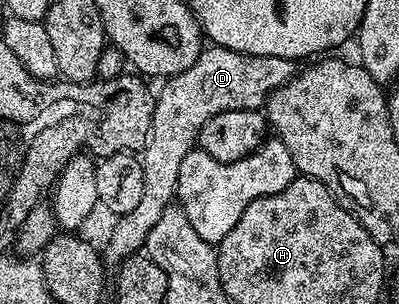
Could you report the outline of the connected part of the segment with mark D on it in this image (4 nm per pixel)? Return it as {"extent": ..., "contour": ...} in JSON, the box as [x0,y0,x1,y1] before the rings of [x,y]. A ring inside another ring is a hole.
{"extent":[106,45,294,263],"contour":[[[212,45],[211,47],[201,48],[198,59],[194,59],[194,63],[190,67],[186,67],[186,71],[182,71],[178,75],[167,78],[163,82],[164,85],[155,94],[156,106],[154,107],[154,119],[150,123],[150,135],[148,136],[148,142],[143,147],[142,152],[139,154],[140,166],[142,167],[142,200],[138,203],[138,207],[134,207],[134,211],[125,213],[115,218],[116,226],[112,229],[112,234],[108,237],[108,253],[106,249],[106,257],[109,262],[119,263],[124,258],[131,255],[131,253],[139,253],[145,248],[148,236],[150,235],[150,227],[154,227],[154,223],[158,223],[158,219],[162,219],[162,211],[167,205],[173,204],[176,188],[178,187],[178,170],[182,168],[182,159],[186,159],[186,155],[191,149],[197,148],[200,140],[200,132],[202,131],[202,123],[206,123],[206,119],[210,119],[214,115],[218,115],[222,111],[242,111],[243,109],[260,109],[261,106],[267,102],[268,96],[273,93],[274,90],[280,89],[284,84],[294,76],[293,62],[282,59],[281,57],[275,57],[274,55],[246,55],[245,53],[239,53],[238,51],[230,51],[224,49],[221,45]]]}

